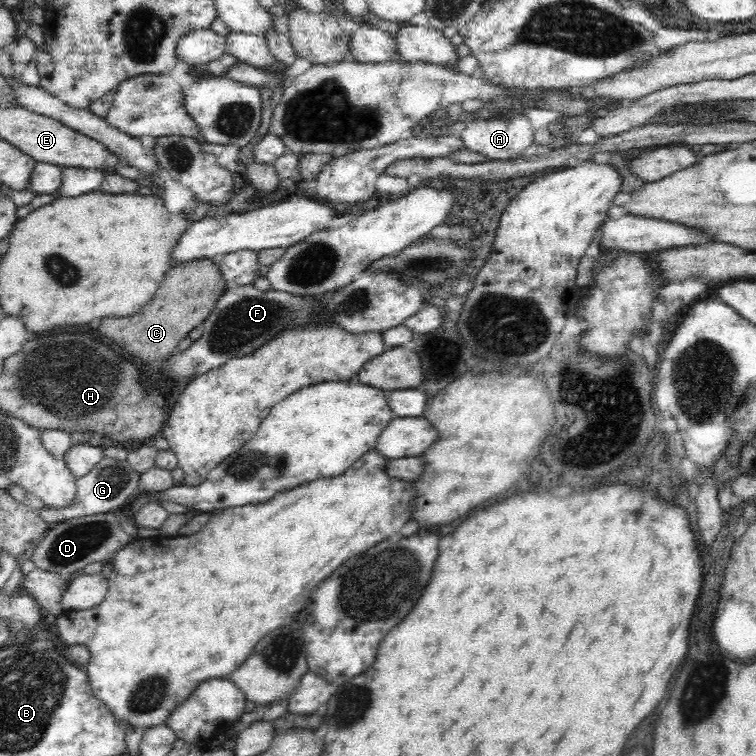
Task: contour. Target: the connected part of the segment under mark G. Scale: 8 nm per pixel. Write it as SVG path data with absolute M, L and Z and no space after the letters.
M104 457L88 474L77 479L75 482L76 492L68 506L60 508L46 507L39 515L52 526L55 523L61 523L73 518L90 517L111 511L118 512L119 508L128 502L128 498L136 493L140 477L141 474L136 472L127 460L120 463L117 460Z

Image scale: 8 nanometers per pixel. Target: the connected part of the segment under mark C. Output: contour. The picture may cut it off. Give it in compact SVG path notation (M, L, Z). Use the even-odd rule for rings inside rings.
M196 259L188 263L173 264L167 272L163 285L146 306L134 316L124 318L106 318L98 328L104 336L114 340L124 352L132 358L144 362L159 361L168 358L178 350L178 342L196 328L201 328L228 284L223 279L217 260Z

